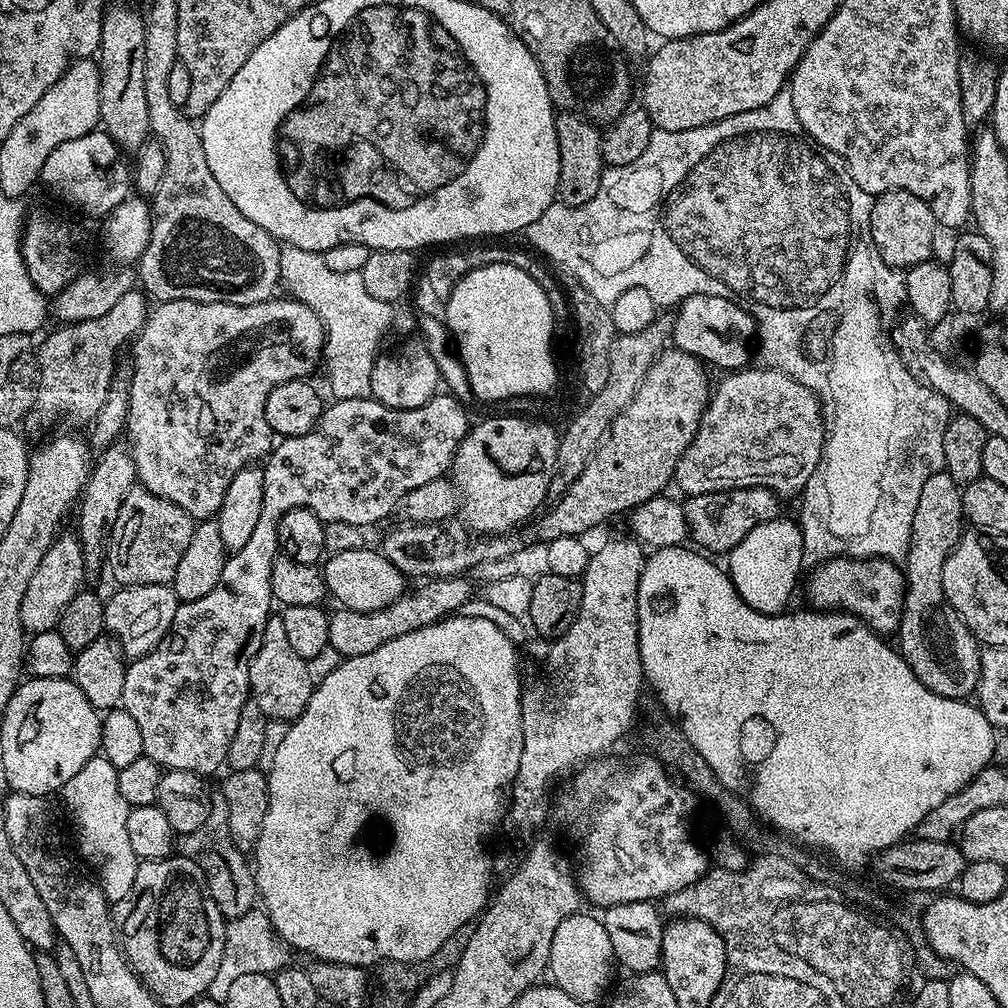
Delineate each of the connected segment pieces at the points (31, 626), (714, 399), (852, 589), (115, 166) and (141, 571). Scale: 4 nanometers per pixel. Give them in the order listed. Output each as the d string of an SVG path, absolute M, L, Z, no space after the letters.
M57 535L52 541L52 545L46 550L46 554L42 554L42 562L38 562L38 570L34 570L34 578L30 578L30 586L26 586L26 594L22 594L22 610L20 618L25 633L33 632L51 632L55 629L56 621L60 619L62 610L66 610L66 606L74 598L76 592L81 591L80 584L86 579L84 570L84 547L80 545L79 539L75 535L64 536Z
M745 366L739 370L729 371L727 375L725 375L728 377L726 377L717 388L715 385L714 391L709 395L704 417L700 419L698 430L694 434L690 446L682 454L682 458L676 467L674 484L675 487L680 487L681 490L684 491L684 494L688 496L697 496L698 494L706 494L707 492L725 492L731 488L769 488L772 492L787 498L787 496L794 495L795 492L796 495L803 493L804 489L808 487L810 474L814 474L820 457L824 455L826 433L820 400L810 389L806 386L802 386L802 382L798 382L794 378L782 374L776 368L769 368L767 366L759 366L760 368L752 367L753 366Z
M837 554L821 560L808 576L808 600L816 610L839 610L864 621L869 628L888 638L899 633L904 613L904 569L883 556L857 558Z
M97 130L56 146L43 163L40 180L60 201L72 209L104 218L130 196L132 170L129 161L127 164L124 159L125 155L120 153L120 149L108 134Z
M143 486L134 487L126 494L122 510L118 510L118 518L114 518L112 523L112 532L108 536L106 549L107 571L112 571L113 578L117 580L115 583L120 586L171 585L174 573L178 571L178 561L182 559L182 553L190 543L190 534L194 534L195 529L193 516L182 510L182 506L174 506L174 502L146 490Z

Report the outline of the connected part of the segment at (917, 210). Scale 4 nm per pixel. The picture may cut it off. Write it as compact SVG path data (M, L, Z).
M906 190L883 192L881 196L875 197L875 199L871 201L870 230L868 231L870 243L875 255L879 257L883 263L885 260L892 268L907 270L918 266L918 262L926 262L927 260L933 259L934 252L932 252L932 247L936 244L936 232L938 233L938 225L934 214L930 210L930 206L926 202L922 202L922 198L918 198Z

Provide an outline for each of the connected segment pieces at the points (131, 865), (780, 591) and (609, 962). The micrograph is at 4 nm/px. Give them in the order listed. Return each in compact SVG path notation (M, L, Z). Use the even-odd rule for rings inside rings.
M94 755L90 762L86 762L86 766L82 766L82 770L78 770L78 774L74 774L74 778L70 778L70 782L64 784L63 796L64 808L76 831L79 859L93 868L91 871L109 902L127 901L134 886L138 858L130 847L130 837L126 835L130 805L126 798L122 798L122 790L118 790L118 769L104 755Z
M784 519L761 520L726 556L727 574L742 602L759 612L776 614L789 607L788 599L791 598L792 591L796 588L796 579L800 576L800 563L805 563L806 560L803 527L795 519Z
M579 912L567 916L558 924L558 929L554 932L554 939L551 942L551 958L549 960L549 973L553 976L553 983L564 993L581 1004L596 1001L606 990L612 978L612 970L615 970L615 956L610 938L607 937L606 928L599 917L592 917L586 912Z

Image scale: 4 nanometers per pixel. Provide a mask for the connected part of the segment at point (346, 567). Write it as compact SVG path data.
M371 546L358 550L333 552L323 561L322 571L328 587L328 596L336 599L339 607L358 610L359 612L377 612L390 606L406 591L406 578L384 557L383 551L376 552Z

